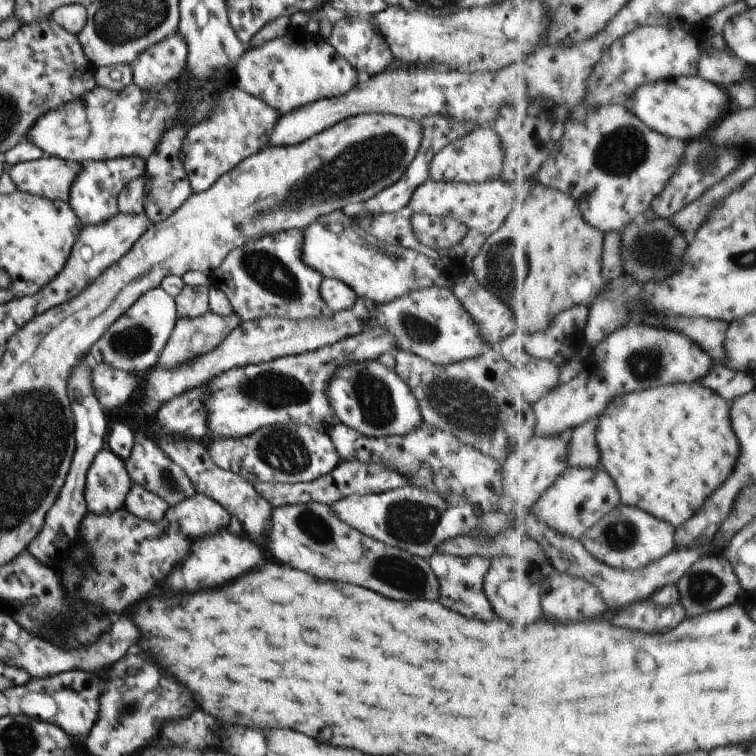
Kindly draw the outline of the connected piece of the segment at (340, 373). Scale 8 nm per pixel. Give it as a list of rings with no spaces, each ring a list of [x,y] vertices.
[[[378,359],[347,364],[336,370],[324,390],[338,421],[364,436],[381,439],[385,436],[408,435],[423,423],[418,400],[412,389],[391,368],[382,366]]]

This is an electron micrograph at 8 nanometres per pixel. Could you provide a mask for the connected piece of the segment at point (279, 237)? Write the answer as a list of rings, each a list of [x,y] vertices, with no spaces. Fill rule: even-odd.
[[[290,229],[260,237],[232,250],[212,272],[213,285],[226,293],[233,312],[243,322],[264,316],[288,320],[328,320],[335,311],[320,296],[323,276],[303,260],[304,232]]]

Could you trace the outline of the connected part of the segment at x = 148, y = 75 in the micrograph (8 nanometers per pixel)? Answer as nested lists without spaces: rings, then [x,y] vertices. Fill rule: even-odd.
[[[178,30],[176,36],[168,36],[153,44],[147,50],[140,53],[136,60],[132,63],[133,81],[138,88],[148,90],[148,92],[156,92],[158,88],[166,86],[171,80],[176,80],[185,70],[188,54],[188,44],[186,37]]]

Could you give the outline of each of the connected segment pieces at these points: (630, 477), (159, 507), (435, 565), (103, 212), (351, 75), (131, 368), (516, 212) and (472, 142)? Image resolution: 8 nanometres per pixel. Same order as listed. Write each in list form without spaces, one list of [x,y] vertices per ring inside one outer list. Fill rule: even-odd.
[[[703,382],[696,384],[678,383],[668,384],[668,386],[660,386],[660,388],[651,388],[650,390],[642,390],[642,392],[632,392],[631,395],[619,396],[612,402],[606,414],[600,417],[600,428],[598,428],[598,441],[600,442],[600,450],[603,453],[603,465],[615,477],[616,484],[619,485],[620,492],[623,496],[623,504],[628,504],[643,508],[652,512],[663,521],[668,521],[677,527],[685,525],[689,520],[694,518],[694,514],[704,506],[704,502],[718,490],[718,486],[722,486],[732,472],[736,472],[736,462],[742,458],[744,446],[742,442],[738,442],[740,436],[736,436],[734,428],[732,428],[732,420],[730,420],[730,412],[732,412],[732,401],[726,400],[715,389],[708,388]]]
[[[133,485],[126,496],[124,508],[142,520],[156,522],[164,518],[169,506],[159,496],[154,496],[141,486]]]
[[[434,553],[429,559],[430,568],[438,578],[439,601],[461,615],[476,620],[490,620],[495,615],[488,597],[485,595],[483,582],[490,568],[490,559],[483,556],[452,556],[448,553]]]
[[[140,156],[85,162],[82,164],[82,170],[76,176],[76,182],[72,182],[69,204],[83,226],[104,224],[121,212],[117,203],[117,196],[124,186],[130,184],[132,180],[140,178],[140,176],[145,176],[145,174],[146,159],[140,158]]]
[[[293,26],[284,36],[262,46],[247,46],[236,64],[235,77],[236,86],[272,106],[280,116],[317,100],[340,98],[356,88],[362,79],[356,68],[342,58],[329,41]]]
[[[161,286],[147,290],[92,345],[88,355],[92,362],[107,364],[126,372],[146,372],[157,365],[166,342],[178,320],[176,303]]]
[[[536,179],[534,190],[532,190],[532,196],[527,200],[527,204],[524,201],[518,201],[518,204],[512,208],[512,212],[506,216],[506,222],[492,234],[488,236],[488,240],[484,242],[484,246],[477,252],[477,255],[473,258],[473,263],[470,265],[470,272],[478,280],[480,286],[488,289],[488,292],[492,292],[496,298],[500,298],[504,304],[508,305],[508,308],[512,310],[514,318],[517,321],[518,333],[530,333],[536,334],[536,332],[548,332],[548,328],[552,328],[552,322],[562,316],[564,312],[572,310],[577,306],[594,306],[596,300],[600,298],[600,295],[604,291],[608,291],[611,280],[608,280],[604,276],[604,256],[606,251],[607,233],[602,232],[599,228],[592,226],[584,216],[582,205],[579,203],[579,199],[569,190],[557,189],[555,186],[544,186],[540,180]]]
[[[477,127],[447,144],[430,162],[430,179],[436,181],[456,181],[457,183],[481,183],[487,180],[500,179],[504,168],[504,146],[500,136],[492,128]]]

